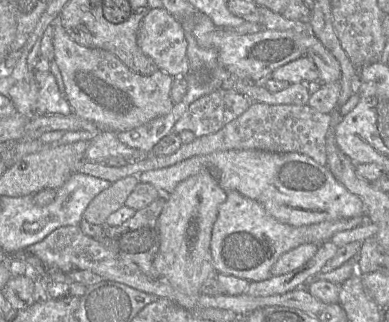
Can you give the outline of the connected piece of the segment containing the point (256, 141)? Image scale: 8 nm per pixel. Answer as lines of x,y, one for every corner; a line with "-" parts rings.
253,102
247,111
231,121
216,133
197,137
189,144
183,144
175,153
167,156
148,154
147,157
135,163
128,163
122,167
112,167
106,163
92,163
85,161
77,169
77,173
84,173
115,183
127,176
139,176
141,173
172,166
188,158
207,155
217,151
227,150
259,150
271,153
296,152
312,158
319,165
327,166
326,137
333,121
333,113
325,114
307,105
270,105

